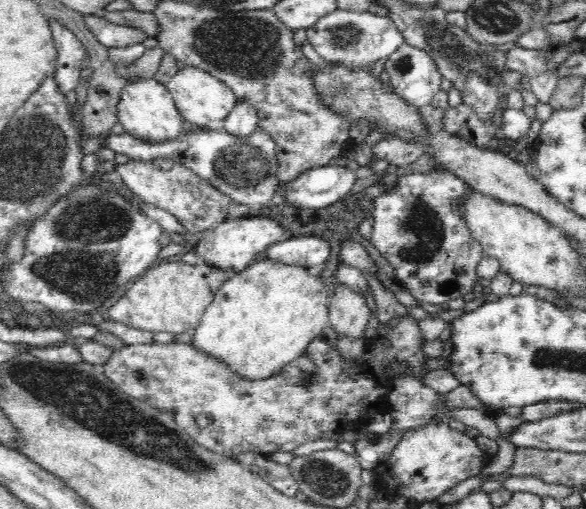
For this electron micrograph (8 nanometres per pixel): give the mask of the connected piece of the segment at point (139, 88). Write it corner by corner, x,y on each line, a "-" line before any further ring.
141,78
133,83
128,82
121,92
117,112
124,132
147,142
175,140
181,132
184,132
184,119
176,107
172,94
165,85
154,78

